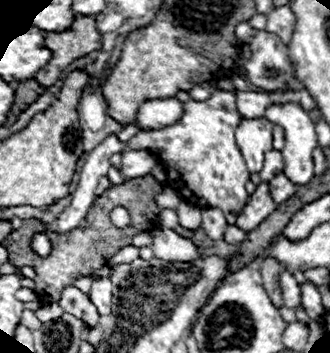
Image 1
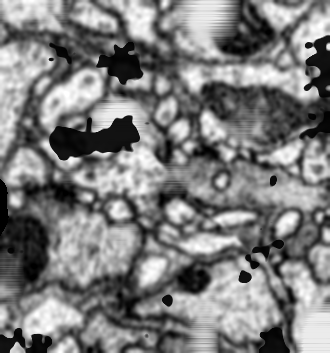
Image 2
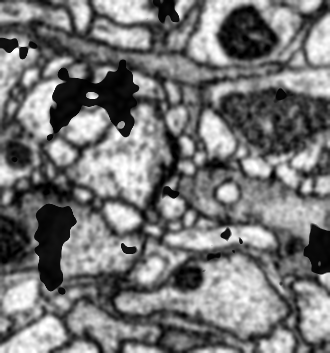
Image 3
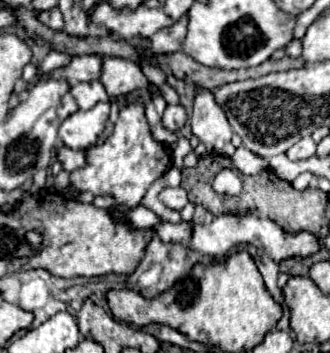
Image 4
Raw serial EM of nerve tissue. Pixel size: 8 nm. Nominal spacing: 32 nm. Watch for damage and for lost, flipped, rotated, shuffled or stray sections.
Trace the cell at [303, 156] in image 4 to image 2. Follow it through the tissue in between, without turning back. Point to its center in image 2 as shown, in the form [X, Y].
[289, 155]

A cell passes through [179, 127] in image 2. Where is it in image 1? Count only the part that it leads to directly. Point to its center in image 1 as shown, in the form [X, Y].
[188, 216]

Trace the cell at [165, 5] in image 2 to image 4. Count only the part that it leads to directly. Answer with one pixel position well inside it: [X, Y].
[178, 5]

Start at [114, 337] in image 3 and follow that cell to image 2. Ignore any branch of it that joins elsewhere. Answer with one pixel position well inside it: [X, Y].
[98, 333]

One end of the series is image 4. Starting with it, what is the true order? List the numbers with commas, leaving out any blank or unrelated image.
4, 3, 1, 2

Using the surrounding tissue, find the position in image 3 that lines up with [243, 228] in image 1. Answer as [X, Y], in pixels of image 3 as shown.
[164, 87]

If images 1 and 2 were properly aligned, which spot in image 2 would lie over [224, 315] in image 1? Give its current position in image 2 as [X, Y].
[231, 41]

